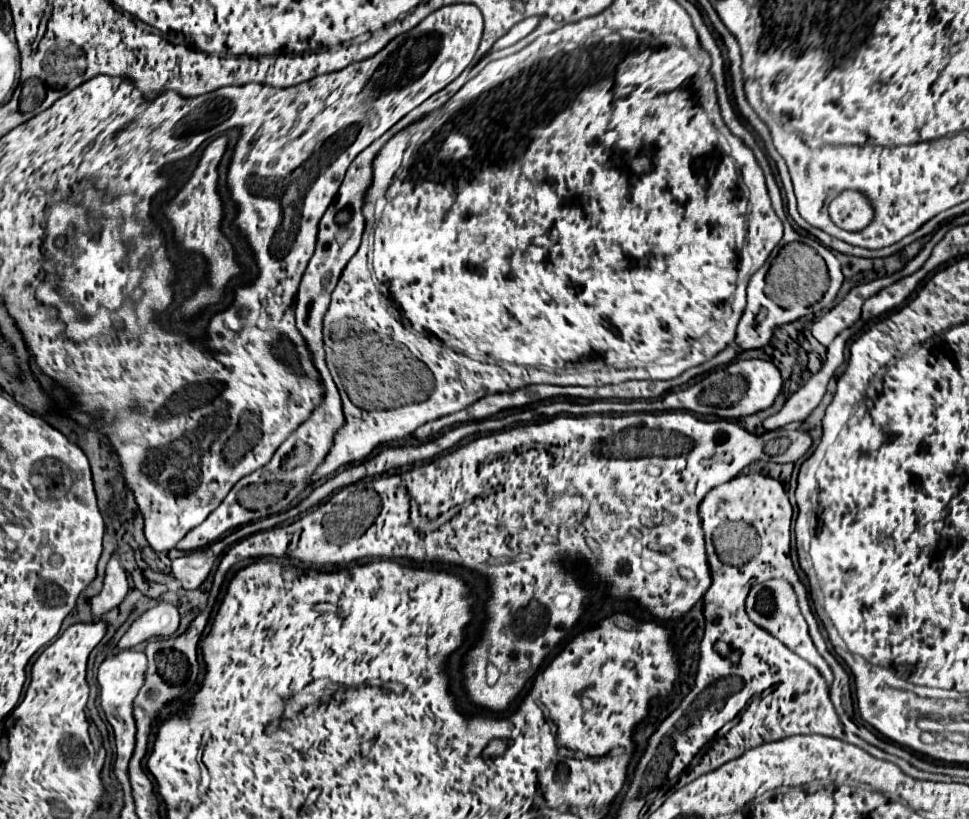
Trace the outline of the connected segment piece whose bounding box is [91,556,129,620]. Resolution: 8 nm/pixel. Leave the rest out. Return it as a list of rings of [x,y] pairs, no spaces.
[[[113,556],[107,564],[107,574],[105,574],[105,584],[99,596],[91,598],[91,608],[93,608],[93,616],[95,620],[99,620],[103,614],[107,614],[109,610],[117,608],[125,596],[129,592],[129,584],[127,584],[127,574],[119,564],[119,558]]]

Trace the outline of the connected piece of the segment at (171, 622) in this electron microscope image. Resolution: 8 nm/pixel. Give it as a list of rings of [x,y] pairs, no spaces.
[[[157,602],[153,608],[145,610],[119,640],[119,650],[133,648],[139,642],[147,642],[157,636],[171,636],[179,626],[179,612],[171,602]]]

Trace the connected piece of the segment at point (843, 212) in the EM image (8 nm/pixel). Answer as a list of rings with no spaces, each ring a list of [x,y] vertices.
[[[843,190],[835,196],[829,204],[829,216],[833,224],[843,230],[859,232],[871,224],[875,216],[875,208],[871,206],[869,198],[857,190]]]

